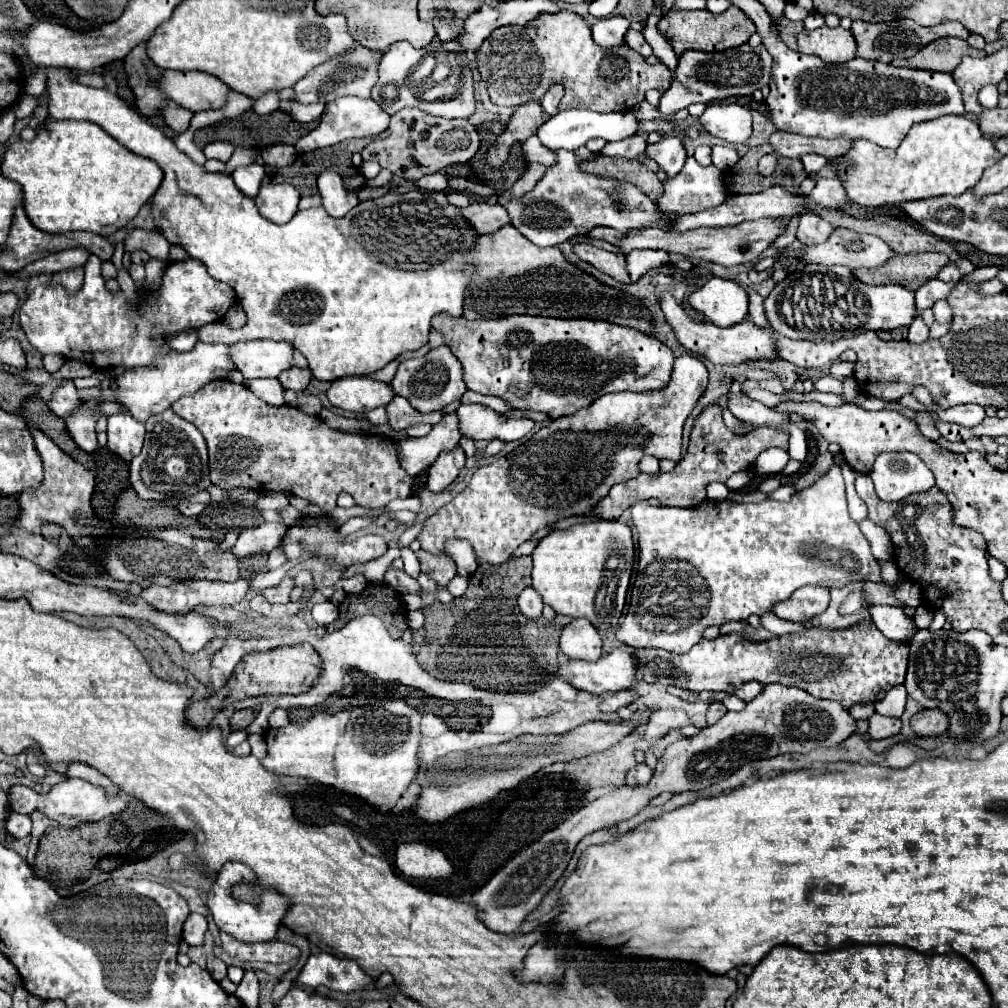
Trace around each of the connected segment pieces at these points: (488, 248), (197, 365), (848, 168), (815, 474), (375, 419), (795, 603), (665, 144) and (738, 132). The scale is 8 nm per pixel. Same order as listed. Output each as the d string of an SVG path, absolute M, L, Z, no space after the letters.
M504 225L504 229L498 229L492 235L478 235L472 249L464 255L464 263L474 265L472 281L468 283L464 295L466 319L526 313L568 319L606 319L642 333L652 331L652 325L646 321L650 319L650 313L638 299L602 285L568 263L558 247L538 247L520 235L512 225Z
M202 343L192 347L188 353L178 353L178 351L168 351L164 357L156 357L156 365L148 369L126 369L118 379L118 387L114 391L114 397L110 395L112 401L130 407L134 411L142 411L142 419L146 421L150 415L156 415L164 409L168 409L178 397L196 393L202 389L208 381L214 379L226 379L228 371L234 369L230 357L228 357L228 345L214 345L214 343Z
M944 115L912 125L896 151L856 139L844 157L828 163L836 171L836 177L840 177L850 201L862 207L886 207L938 195L962 195L966 189L972 189L982 177L982 171L996 161L994 143L980 133L974 121L964 115Z
M826 451L826 453L822 453L818 459L816 459L816 463L814 463L814 467L806 473L806 475L802 475L798 481L796 481L796 489L800 491L800 489L804 489L804 487L810 487L814 481L818 481L830 467L832 467L832 463L834 463L834 457L832 457L832 453L830 451Z
M378 407L364 413L365 417L373 424L385 424L388 422L386 407Z
M806 585L796 589L790 599L776 603L772 607L772 613L780 619L794 621L794 623L808 623L812 617L826 611L830 603L830 591L826 587Z
M666 137L666 141L660 141L656 145L648 145L648 157L652 157L668 177L674 177L680 173L686 161L686 149L682 145L680 137Z
M706 105L704 113L698 117L700 125L714 137L726 143L738 145L746 143L752 133L752 113L742 105Z

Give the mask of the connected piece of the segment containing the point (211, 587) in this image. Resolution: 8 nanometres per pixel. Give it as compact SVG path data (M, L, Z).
M238 579L234 583L222 581L182 581L170 587L150 585L142 589L144 597L152 607L164 613L190 613L198 605L234 605L248 593L250 581Z

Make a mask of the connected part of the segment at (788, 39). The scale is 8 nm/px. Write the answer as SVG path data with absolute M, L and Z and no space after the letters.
M786 17L780 21L780 39L790 47L790 49L798 49L798 45L796 45L796 37L800 35L800 31L804 31L804 25L802 25L802 21L798 21L798 23L794 23L794 21L788 21Z

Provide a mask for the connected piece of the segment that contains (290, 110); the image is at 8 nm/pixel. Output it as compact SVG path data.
M290 100L280 102L278 109L289 114L297 122L308 123L322 115L325 105L322 103L304 105L297 101Z

